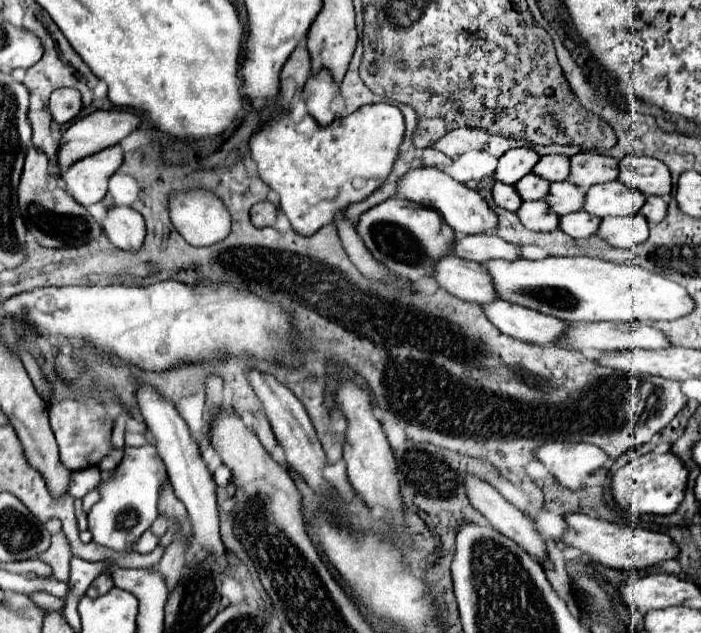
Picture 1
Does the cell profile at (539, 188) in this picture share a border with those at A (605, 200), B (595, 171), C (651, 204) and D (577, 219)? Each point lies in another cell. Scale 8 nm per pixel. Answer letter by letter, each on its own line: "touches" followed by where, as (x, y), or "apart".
A: apart
B: apart
C: apart
D: apart

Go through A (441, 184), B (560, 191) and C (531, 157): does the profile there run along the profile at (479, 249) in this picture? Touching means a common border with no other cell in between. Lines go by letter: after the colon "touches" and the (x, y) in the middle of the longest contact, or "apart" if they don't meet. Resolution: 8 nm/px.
A: touches (472, 234)
B: apart
C: apart

